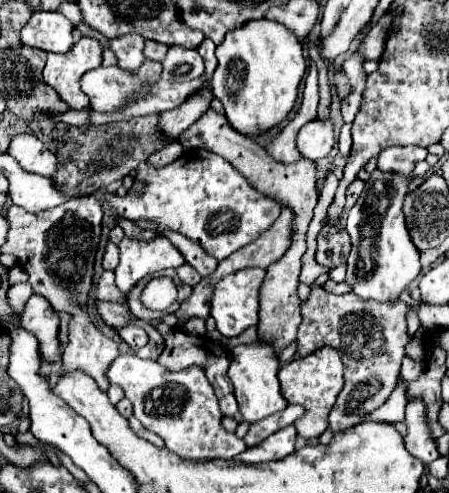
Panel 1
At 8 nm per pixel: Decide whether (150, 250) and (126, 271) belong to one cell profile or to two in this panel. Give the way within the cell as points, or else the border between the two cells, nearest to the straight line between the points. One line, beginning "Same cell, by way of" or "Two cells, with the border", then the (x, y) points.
Same cell, by way of (133, 261), (125, 263)

